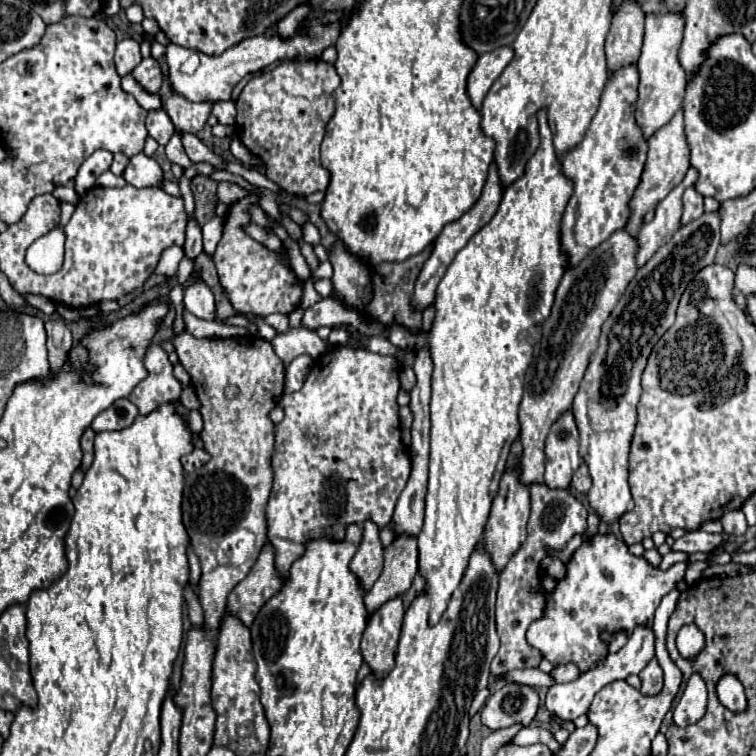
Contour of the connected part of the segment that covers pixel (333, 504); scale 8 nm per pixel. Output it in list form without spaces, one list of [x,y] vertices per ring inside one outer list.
[[[334,346],[332,350],[328,350],[324,354],[324,360],[322,358],[316,360],[316,364],[312,366],[312,370],[306,378],[306,384],[298,392],[284,394],[280,398],[280,406],[284,410],[284,420],[280,424],[276,424],[276,446],[274,446],[274,454],[272,454],[274,486],[270,492],[266,518],[268,518],[268,540],[276,548],[276,566],[278,566],[278,574],[282,574],[282,578],[286,578],[286,570],[292,566],[294,558],[302,556],[302,538],[310,538],[310,534],[318,534],[318,530],[330,530],[330,534],[338,534],[338,538],[342,538],[342,530],[350,522],[362,524],[364,520],[374,520],[382,528],[392,520],[394,506],[398,502],[398,494],[404,490],[404,486],[410,478],[410,470],[412,470],[408,448],[400,440],[400,420],[398,420],[398,404],[396,404],[396,394],[400,390],[398,372],[400,372],[400,364],[396,362],[394,356],[380,356],[374,352],[364,352],[360,348],[348,348],[348,346],[336,348]]]

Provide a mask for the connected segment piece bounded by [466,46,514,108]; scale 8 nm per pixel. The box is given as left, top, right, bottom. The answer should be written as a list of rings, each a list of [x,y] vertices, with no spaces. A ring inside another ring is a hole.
[[[500,46],[498,50],[486,52],[478,58],[476,66],[472,68],[472,72],[468,76],[468,86],[466,86],[468,96],[476,108],[482,106],[482,100],[486,98],[490,86],[502,74],[502,70],[508,66],[512,56],[514,56],[514,50],[510,46]]]

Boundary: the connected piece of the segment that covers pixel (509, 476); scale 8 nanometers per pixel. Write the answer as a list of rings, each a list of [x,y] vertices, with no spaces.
[[[518,436],[512,444],[508,464],[500,478],[500,488],[492,502],[490,518],[488,518],[486,530],[484,530],[484,546],[486,546],[486,550],[490,550],[490,554],[494,558],[494,566],[498,566],[498,570],[502,570],[506,566],[508,558],[522,544],[522,538],[526,538],[526,524],[528,524],[528,516],[530,516],[530,486],[522,482],[520,458],[522,458],[522,442]]]

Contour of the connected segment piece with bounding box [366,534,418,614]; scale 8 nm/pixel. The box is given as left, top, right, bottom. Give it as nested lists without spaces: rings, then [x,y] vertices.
[[[398,534],[386,548],[384,570],[366,594],[366,610],[372,614],[382,602],[404,594],[418,572],[418,544],[414,536]]]

